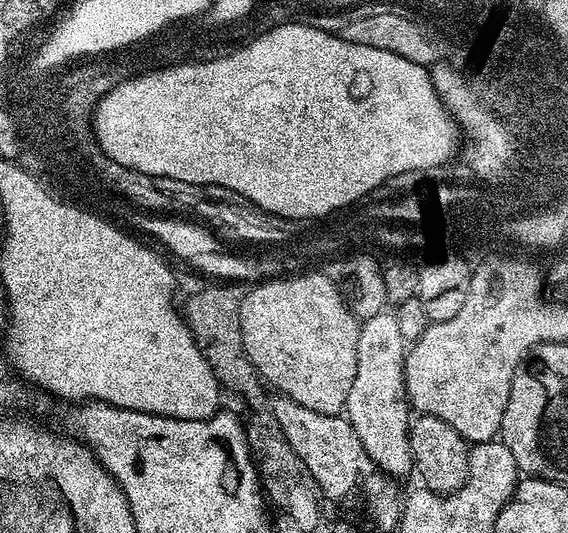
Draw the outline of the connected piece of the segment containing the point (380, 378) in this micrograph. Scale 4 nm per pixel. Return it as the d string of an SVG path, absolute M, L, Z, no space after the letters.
M385 310L374 318L363 321L358 334L358 370L354 374L354 386L350 386L346 415L354 426L366 454L377 468L389 478L404 476L413 471L410 450L410 405L404 385L404 357L406 342L398 326L395 311Z

